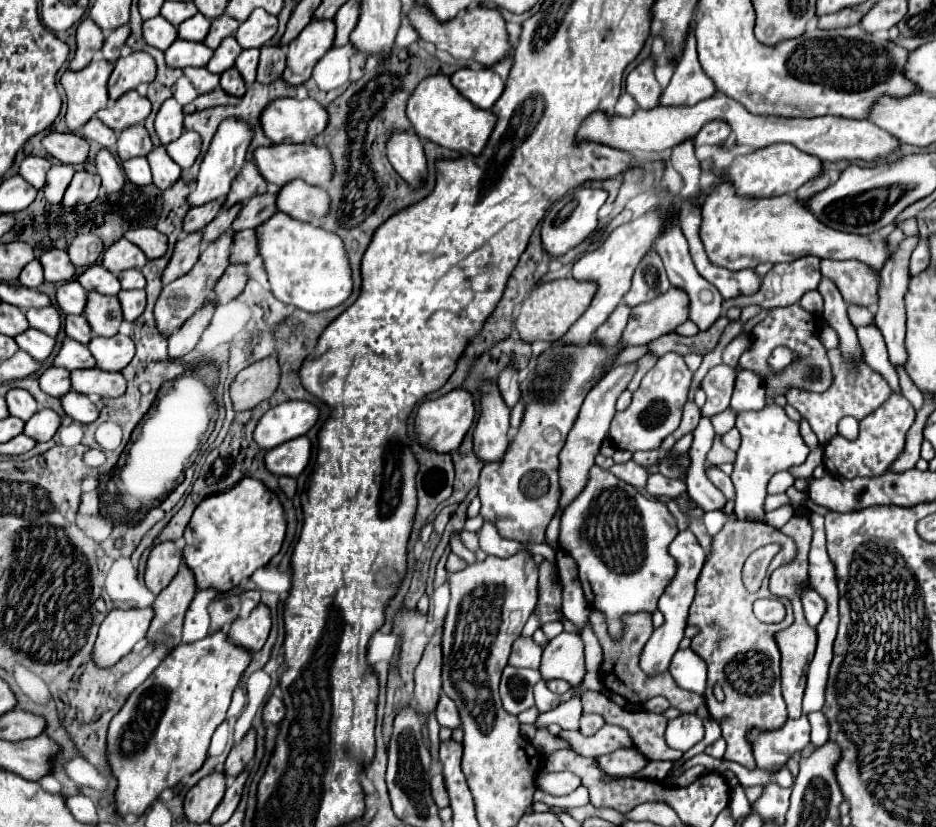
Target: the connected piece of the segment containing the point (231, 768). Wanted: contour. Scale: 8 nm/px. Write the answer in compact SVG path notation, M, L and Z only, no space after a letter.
M251 729L239 745L233 747L233 751L229 753L227 761L225 761L225 767L223 767L223 775L225 777L237 777L239 773L245 771L247 763L253 759L253 753L255 753L255 731Z

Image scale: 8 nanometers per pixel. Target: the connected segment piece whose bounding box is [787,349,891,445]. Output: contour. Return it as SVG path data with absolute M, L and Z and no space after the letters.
M831 349L827 351L827 355L833 367L833 385L825 393L807 393L807 391L787 393L787 403L793 405L809 421L809 425L813 427L823 445L837 435L837 423L845 415L851 415L857 421L861 421L869 413L873 413L881 403L885 403L891 395L887 381L877 371L871 371L871 367L867 367L863 361L849 361L843 357L839 349Z

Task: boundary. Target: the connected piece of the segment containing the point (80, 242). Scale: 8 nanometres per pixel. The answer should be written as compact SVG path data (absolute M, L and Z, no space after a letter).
M87 233L87 235L77 235L77 237L71 241L69 249L67 249L69 259L71 259L71 263L73 263L75 267L93 265L93 263L97 261L97 257L101 255L101 251L103 251L101 239L99 239L97 235L91 235L91 233Z

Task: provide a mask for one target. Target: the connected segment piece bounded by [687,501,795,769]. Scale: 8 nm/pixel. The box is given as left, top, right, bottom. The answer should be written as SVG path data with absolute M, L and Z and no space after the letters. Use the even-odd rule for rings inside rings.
M727 501L727 505L721 511L727 515L727 523L713 537L711 551L707 553L705 565L697 581L697 593L691 603L687 623L693 627L699 627L699 633L691 639L691 649L707 663L707 669L709 669L705 699L707 699L707 709L711 717L721 723L723 739L727 741L725 759L737 761L753 769L755 761L753 761L751 745L745 739L747 731L751 727L779 729L787 721L787 709L781 697L781 675L779 675L781 653L779 653L779 645L775 643L775 633L787 629L793 623L793 609L791 601L781 597L781 601L787 603L787 617L777 625L761 623L753 615L751 607L759 597L773 597L767 587L769 577L765 577L763 587L755 595L751 595L743 587L741 567L753 549L759 549L769 543L779 543L781 551L773 557L769 565L769 573L771 573L773 569L789 563L795 557L795 543L783 531L767 523L739 521L733 509L733 501ZM715 685L721 685L725 693L723 701L715 699L711 691Z

